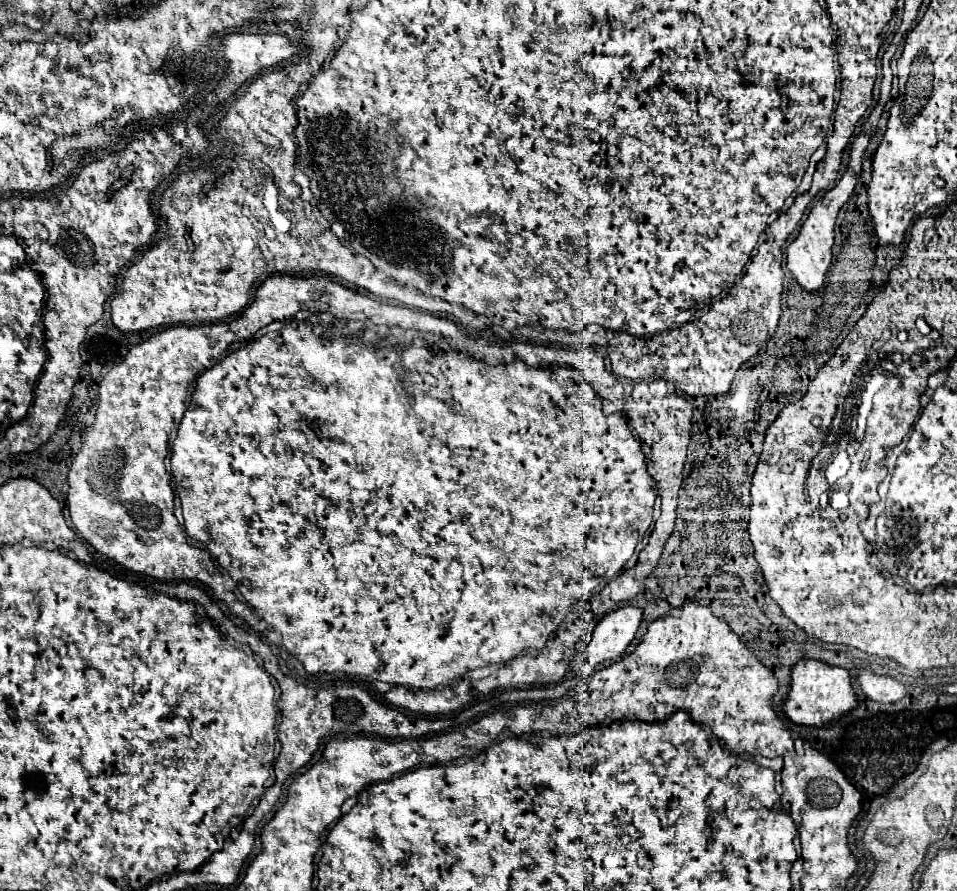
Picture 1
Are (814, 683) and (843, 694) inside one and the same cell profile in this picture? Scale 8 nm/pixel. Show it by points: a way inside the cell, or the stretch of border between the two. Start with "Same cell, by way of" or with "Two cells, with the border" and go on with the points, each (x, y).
Same cell, by way of (828, 688)

